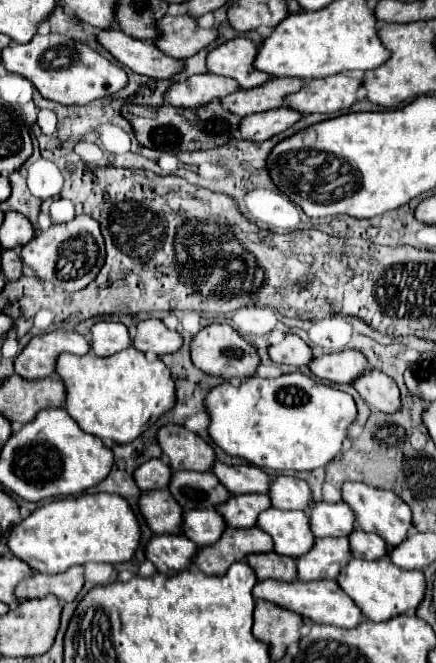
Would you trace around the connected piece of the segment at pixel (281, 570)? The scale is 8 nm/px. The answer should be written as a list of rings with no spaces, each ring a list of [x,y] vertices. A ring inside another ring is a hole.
[[[277,552],[269,554],[249,554],[249,566],[255,570],[259,580],[283,580],[291,582],[297,578],[297,562],[289,560],[289,556],[277,556]]]

